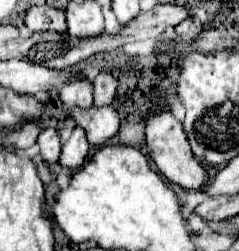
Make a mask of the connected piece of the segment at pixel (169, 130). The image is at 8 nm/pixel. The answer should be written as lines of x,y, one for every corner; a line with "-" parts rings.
161,110
155,112
149,120
147,120
147,146
149,146
149,154
153,158
153,162
157,164
159,172
173,184
179,184
185,190
193,190
193,192
201,192
203,186
207,184
207,170
203,168
201,162
195,160
189,140
183,132
181,122
169,112
169,110

